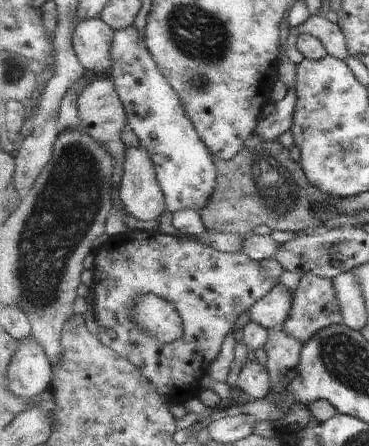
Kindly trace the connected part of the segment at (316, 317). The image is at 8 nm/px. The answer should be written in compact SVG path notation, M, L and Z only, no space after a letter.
M308 273L301 276L299 289L296 289L293 296L292 310L288 320L286 320L280 330L294 335L305 345L319 330L332 325L340 325L343 322L343 314L334 290L333 279Z

